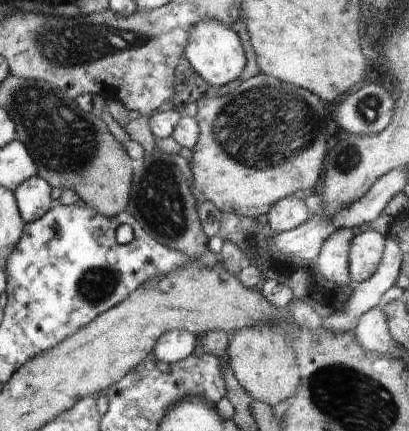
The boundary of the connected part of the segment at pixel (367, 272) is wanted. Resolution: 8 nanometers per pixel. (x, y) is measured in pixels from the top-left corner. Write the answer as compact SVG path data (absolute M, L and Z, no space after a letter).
M363 227L356 231L349 249L350 280L353 286L370 279L378 269L386 238L376 230Z

